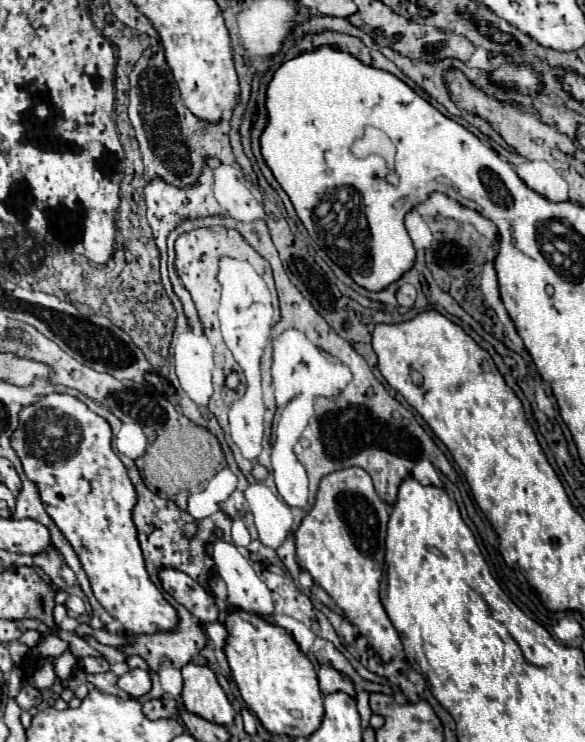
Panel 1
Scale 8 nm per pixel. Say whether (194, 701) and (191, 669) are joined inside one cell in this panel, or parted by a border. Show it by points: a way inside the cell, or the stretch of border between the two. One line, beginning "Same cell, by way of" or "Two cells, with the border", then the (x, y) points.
Same cell, by way of (189, 686)

